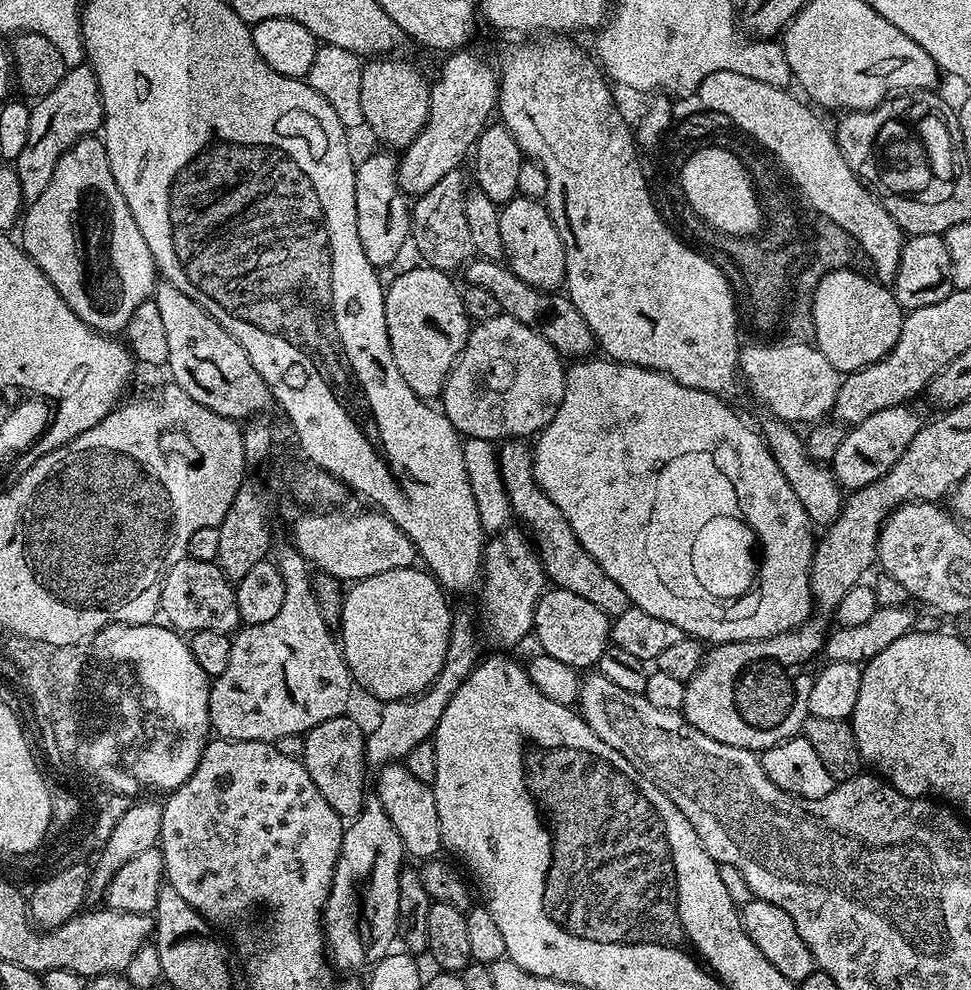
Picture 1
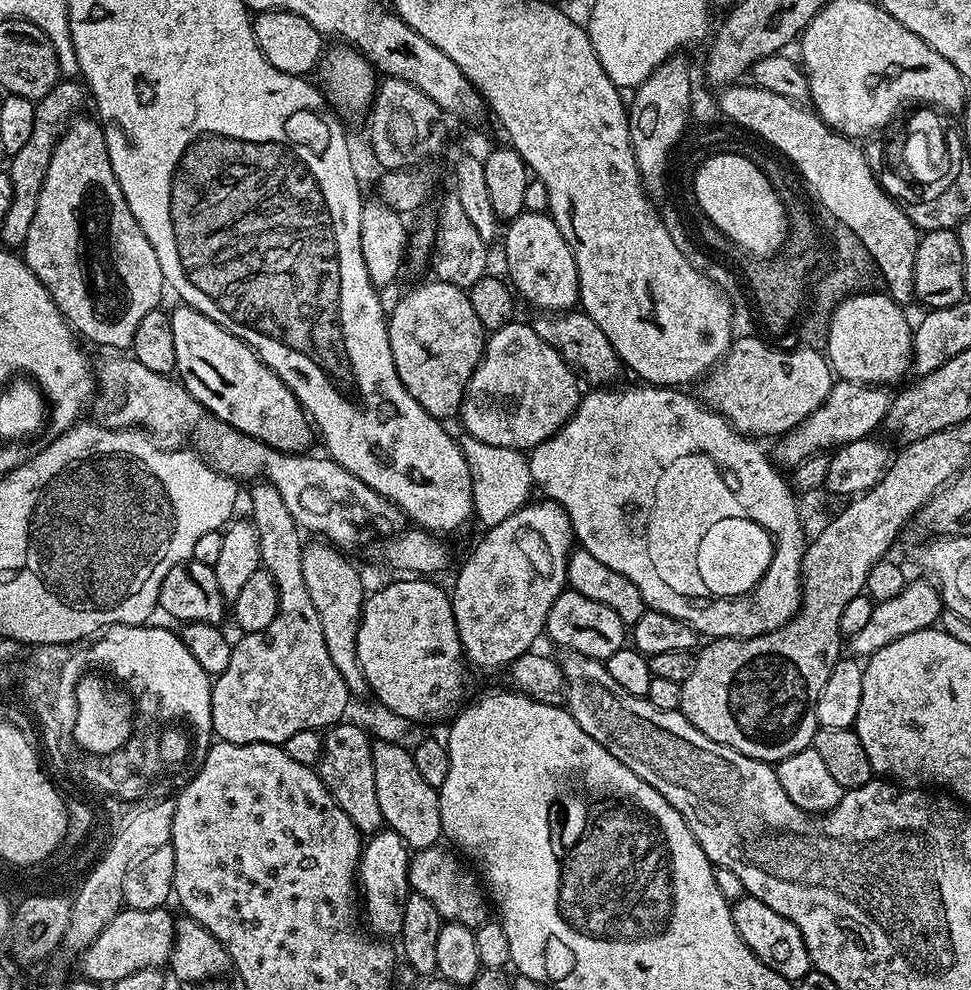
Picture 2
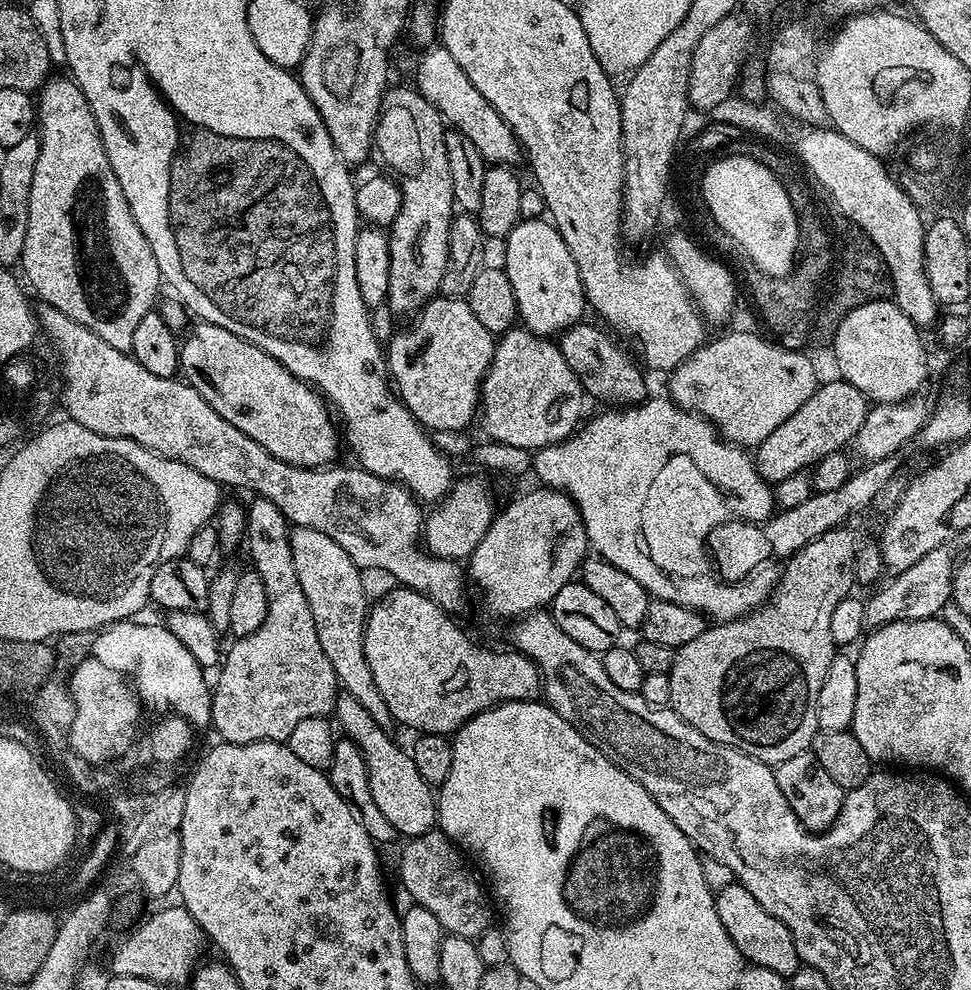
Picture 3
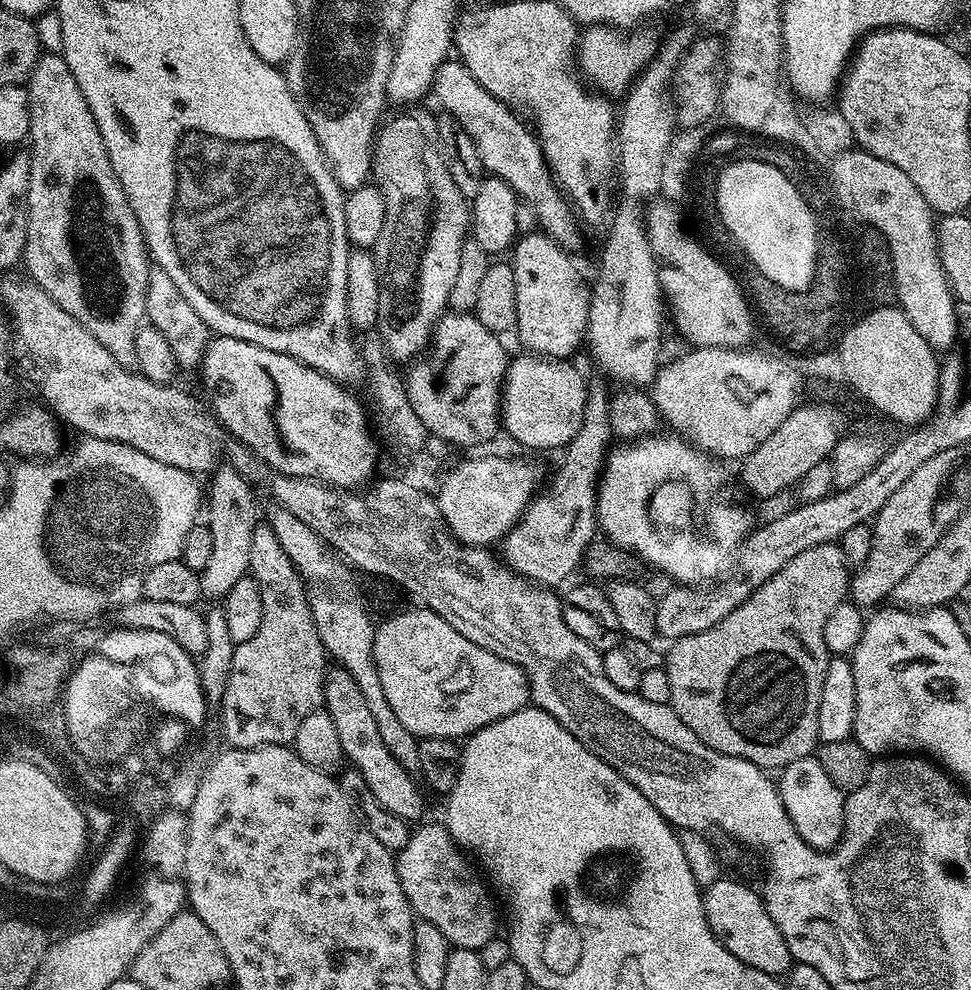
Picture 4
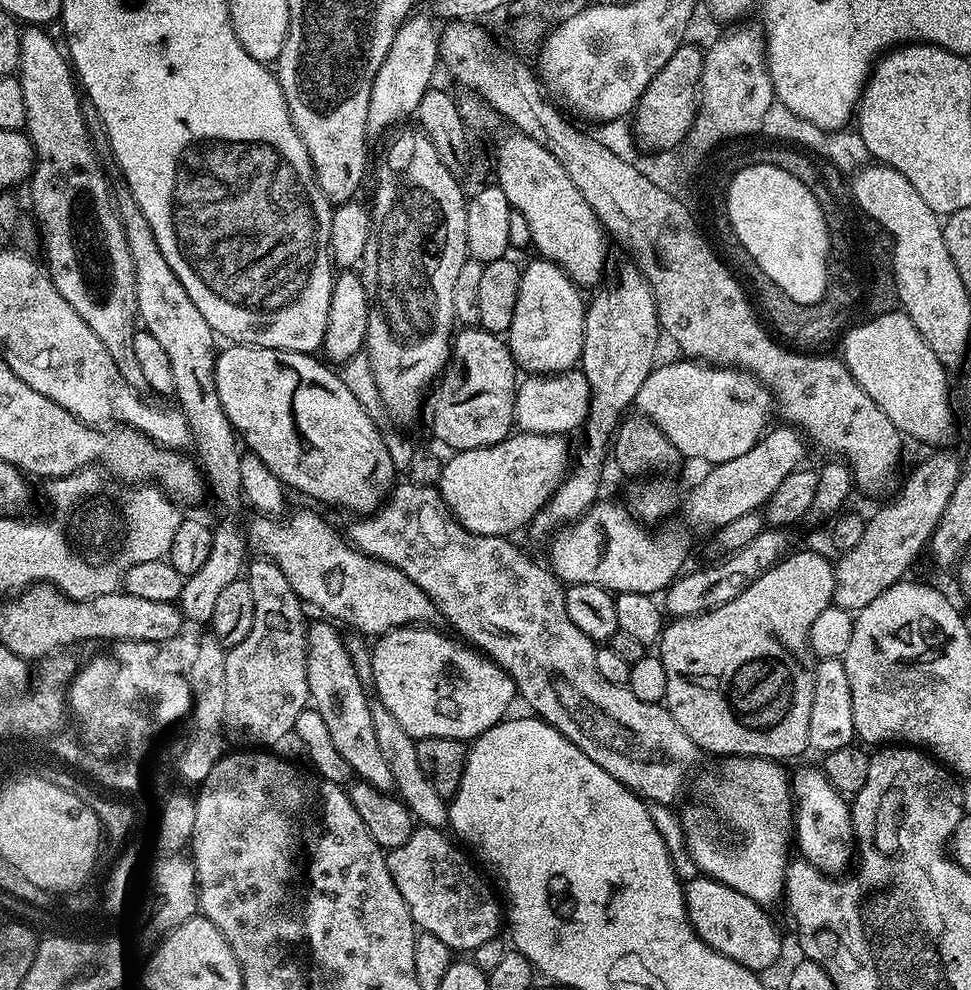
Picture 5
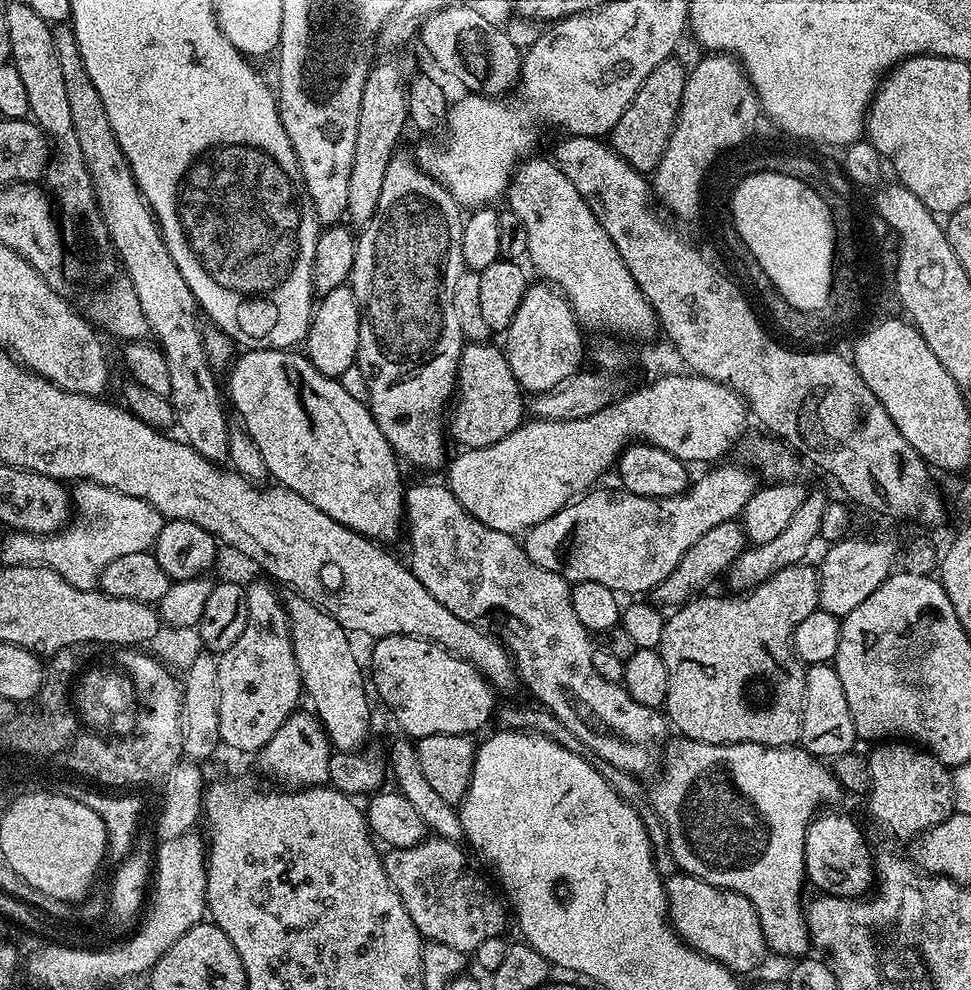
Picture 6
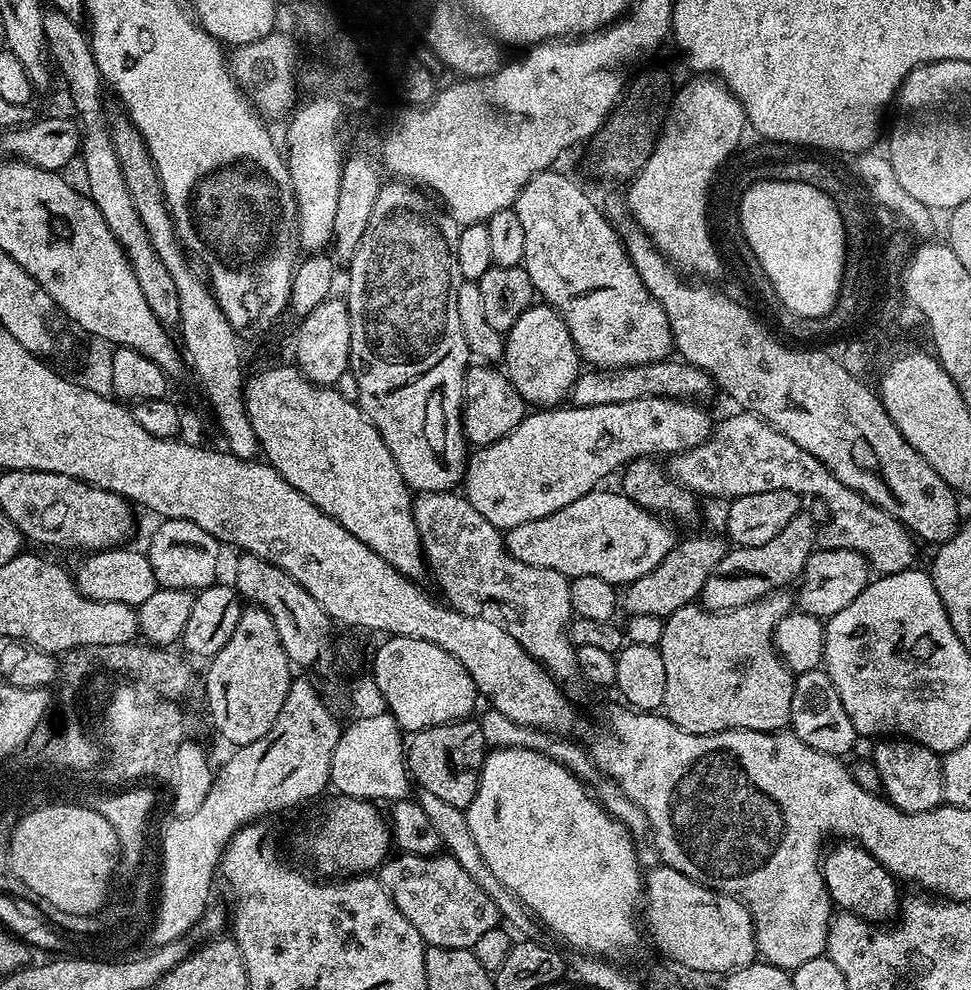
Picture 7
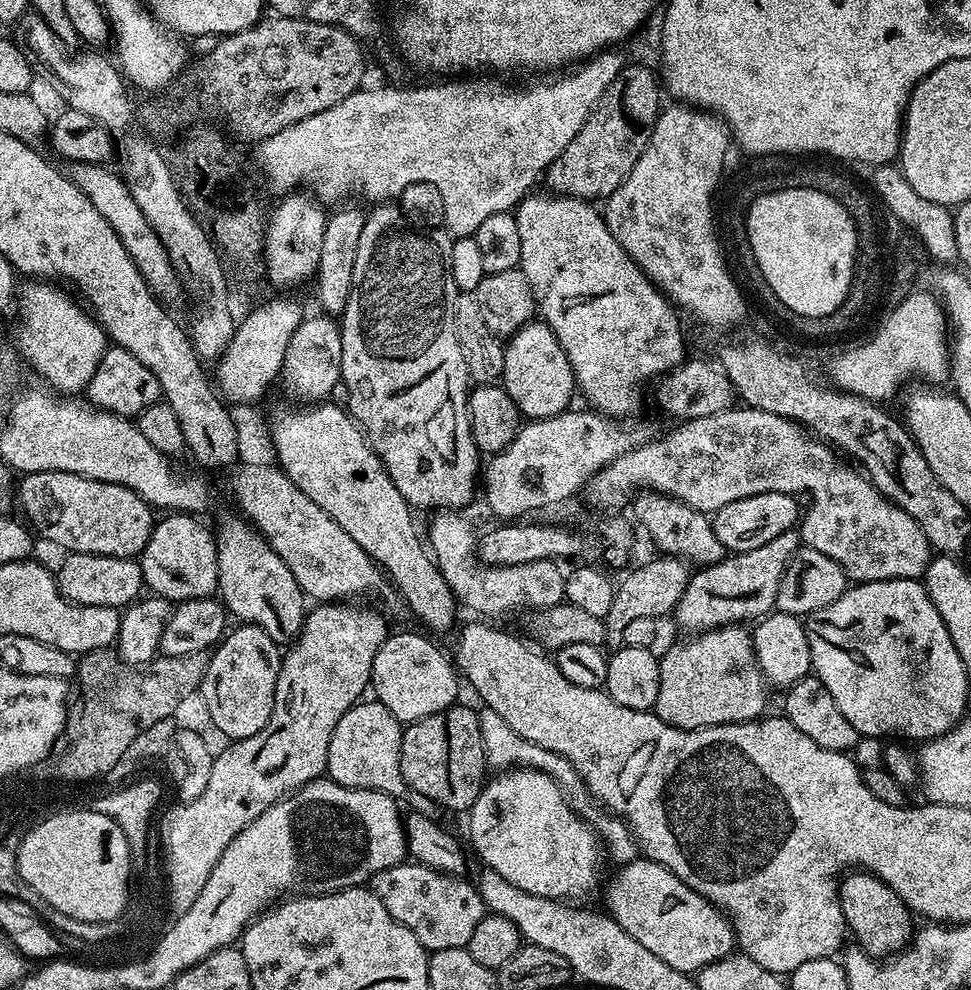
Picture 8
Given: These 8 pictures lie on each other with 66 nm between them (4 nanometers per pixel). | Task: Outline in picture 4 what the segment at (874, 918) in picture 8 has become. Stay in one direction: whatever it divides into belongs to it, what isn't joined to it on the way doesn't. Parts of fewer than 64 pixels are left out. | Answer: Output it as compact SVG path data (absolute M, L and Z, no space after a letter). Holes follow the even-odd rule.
M815 755L798 758L798 762L790 762L779 773L778 787L782 806L794 822L794 830L811 848L827 850L835 848L840 836L844 833L844 801L845 793L841 792L834 782L822 770L822 762Z

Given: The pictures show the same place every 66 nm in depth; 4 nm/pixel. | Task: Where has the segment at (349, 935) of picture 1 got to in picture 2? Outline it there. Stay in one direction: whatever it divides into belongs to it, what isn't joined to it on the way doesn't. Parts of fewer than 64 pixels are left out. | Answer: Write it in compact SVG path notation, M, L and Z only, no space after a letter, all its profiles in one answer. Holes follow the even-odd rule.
M381 830L371 833L363 841L360 850L360 867L358 869L358 884L364 888L364 912L368 915L368 920L372 923L371 931L376 934L384 934L380 932L399 933L402 926L402 904L398 899L396 901L396 888L402 890L408 888L408 862L410 859L410 849L402 838L398 838L398 834L391 830Z

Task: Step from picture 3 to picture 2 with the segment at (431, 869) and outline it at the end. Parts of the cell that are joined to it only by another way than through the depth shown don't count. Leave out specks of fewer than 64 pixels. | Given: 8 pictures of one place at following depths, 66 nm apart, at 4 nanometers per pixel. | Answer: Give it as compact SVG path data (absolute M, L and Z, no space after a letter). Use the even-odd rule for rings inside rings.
M444 846L415 849L408 862L408 888L427 898L434 905L434 910L438 910L441 921L453 920L475 930L490 916L486 892L473 869L455 851L452 852L447 852Z

